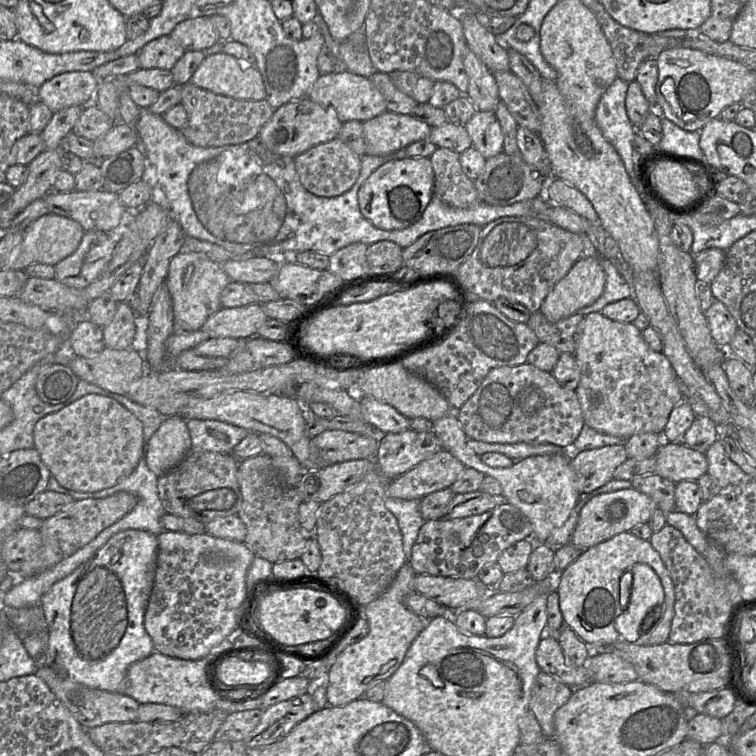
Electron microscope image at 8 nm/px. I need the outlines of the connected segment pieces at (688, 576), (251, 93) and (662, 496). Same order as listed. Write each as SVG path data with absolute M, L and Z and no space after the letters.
M666 524L649 541L664 562L675 590L675 613L667 642L691 644L702 639L720 639L732 606L724 580L713 574L703 555L675 527Z
M223 52L207 55L190 82L234 99L260 101L267 96L263 78L255 65Z
M657 473L637 475L632 480L632 487L649 496L665 513L675 509L676 483Z

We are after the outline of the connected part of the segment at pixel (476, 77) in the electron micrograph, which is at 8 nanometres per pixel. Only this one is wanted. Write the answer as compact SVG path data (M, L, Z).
M472 51L466 53L463 63L469 79L467 97L478 111L494 112L501 102L494 74Z

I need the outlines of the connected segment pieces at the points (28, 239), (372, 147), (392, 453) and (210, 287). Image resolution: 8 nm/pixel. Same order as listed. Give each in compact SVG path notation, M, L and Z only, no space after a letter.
M49 212L24 230L24 238L7 263L7 269L25 270L33 263L55 266L78 248L84 233L83 227L75 220Z
M387 110L363 122L366 155L391 157L414 142L429 139L431 129L412 115Z
M408 429L379 435L376 465L387 480L409 471L424 459L443 449L432 432Z
M182 249L169 263L165 284L173 303L174 331L199 330L207 318L222 308L220 296L230 278L221 265L194 252Z

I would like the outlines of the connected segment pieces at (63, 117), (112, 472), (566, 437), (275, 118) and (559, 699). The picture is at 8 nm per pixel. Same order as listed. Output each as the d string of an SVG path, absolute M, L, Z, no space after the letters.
M71 106L53 113L52 118L41 132L45 150L62 148L63 139L73 132L84 106Z
M87 394L37 421L34 448L61 486L97 492L114 486L136 468L143 452L143 427L132 412L113 398Z
M527 362L514 367L491 369L475 393L455 413L468 438L487 443L551 443L561 448L572 448L585 424L576 390L563 387L551 372L540 370Z
M303 97L277 108L257 138L273 153L295 157L313 146L335 139L342 124L334 109Z
M543 671L537 675L531 690L529 710L536 717L545 737L554 737L555 712L569 700L573 690Z

